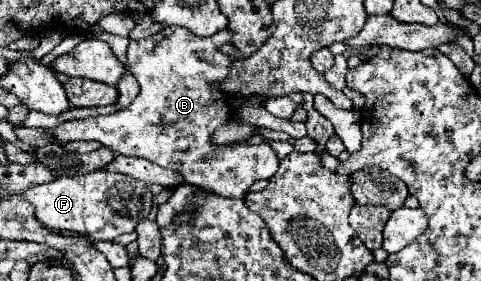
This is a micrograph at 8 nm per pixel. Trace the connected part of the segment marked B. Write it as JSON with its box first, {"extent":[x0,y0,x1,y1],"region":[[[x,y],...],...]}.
{"extent":[51,27,279,199],"region":[[[163,27],[163,31],[159,31],[147,39],[129,41],[127,63],[141,87],[139,95],[133,99],[133,105],[129,105],[117,113],[111,113],[111,115],[65,121],[51,131],[55,141],[61,145],[65,145],[69,141],[81,141],[81,139],[99,141],[117,155],[143,157],[165,169],[173,169],[177,173],[181,173],[187,183],[197,185],[205,191],[213,191],[227,199],[243,199],[255,181],[273,177],[273,173],[279,167],[279,159],[267,143],[261,143],[261,145],[249,145],[249,143],[217,145],[217,143],[213,143],[215,129],[233,119],[231,103],[235,97],[229,93],[223,93],[219,89],[221,81],[227,79],[231,63],[233,63],[233,59],[221,51],[221,45],[229,43],[231,37],[233,37],[231,29],[223,29],[223,31],[215,33],[213,37],[203,39],[203,37],[193,37],[193,33],[189,33],[187,29],[181,29],[181,27]]]}

